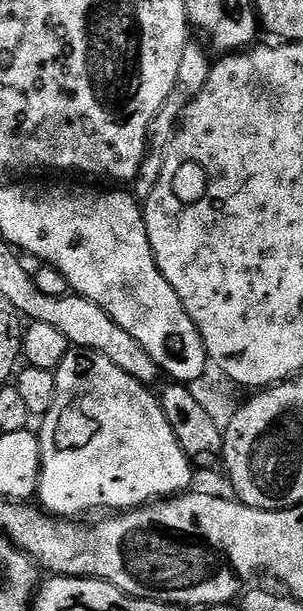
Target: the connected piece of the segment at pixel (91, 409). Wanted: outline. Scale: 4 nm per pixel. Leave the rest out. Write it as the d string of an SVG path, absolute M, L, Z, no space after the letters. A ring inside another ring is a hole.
M70 348L66 352L66 356L62 360L62 364L54 372L56 375L56 395L54 396L54 404L50 408L48 414L43 415L44 422L38 429L38 437L40 439L40 484L38 487L38 502L47 513L57 517L69 520L79 519L79 514L88 514L91 510L104 510L100 512L123 512L125 510L134 510L138 506L146 506L153 500L163 500L171 498L181 492L187 491L188 486L192 482L193 463L182 452L182 448L178 444L178 440L174 436L174 432L170 428L170 424L166 424L166 416L162 412L157 395L152 394L147 385L138 380L134 380L126 372L122 372L122 368L118 368L118 364L114 364L110 360L106 360L106 356L102 356L93 350L85 350L83 348Z

